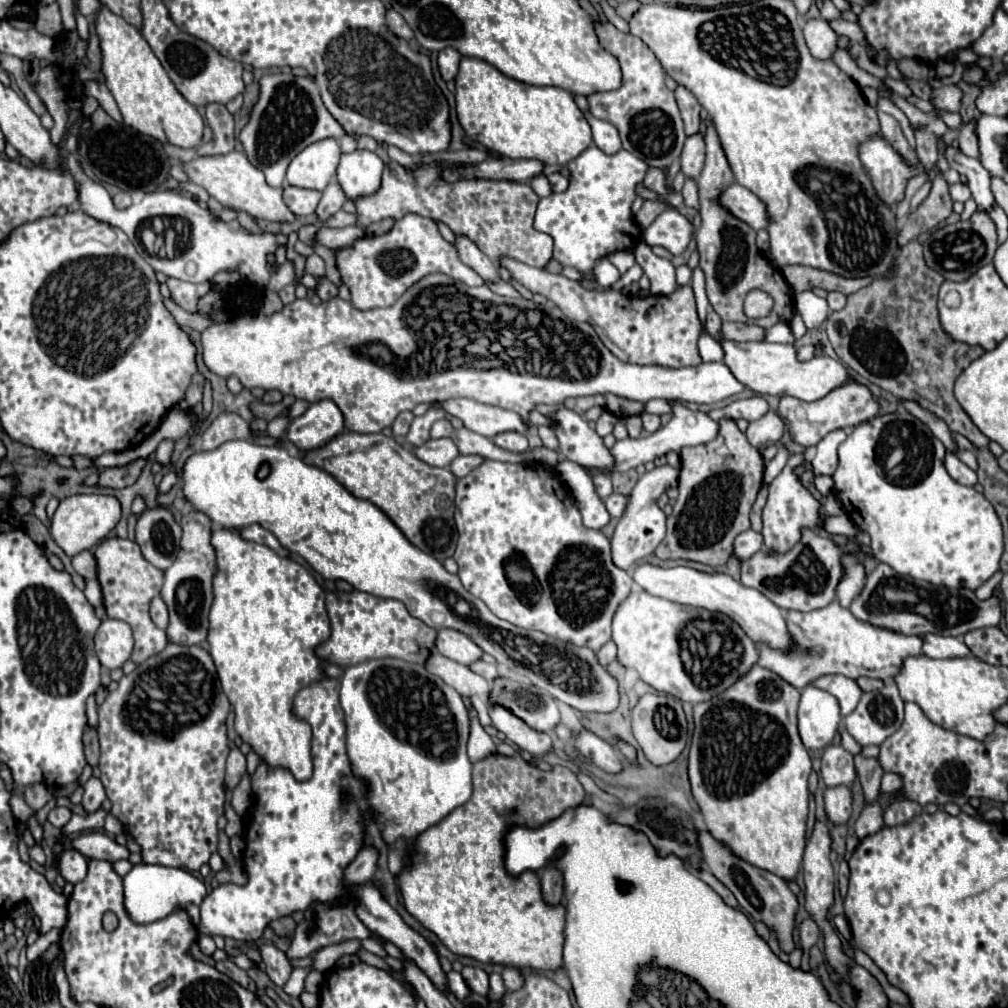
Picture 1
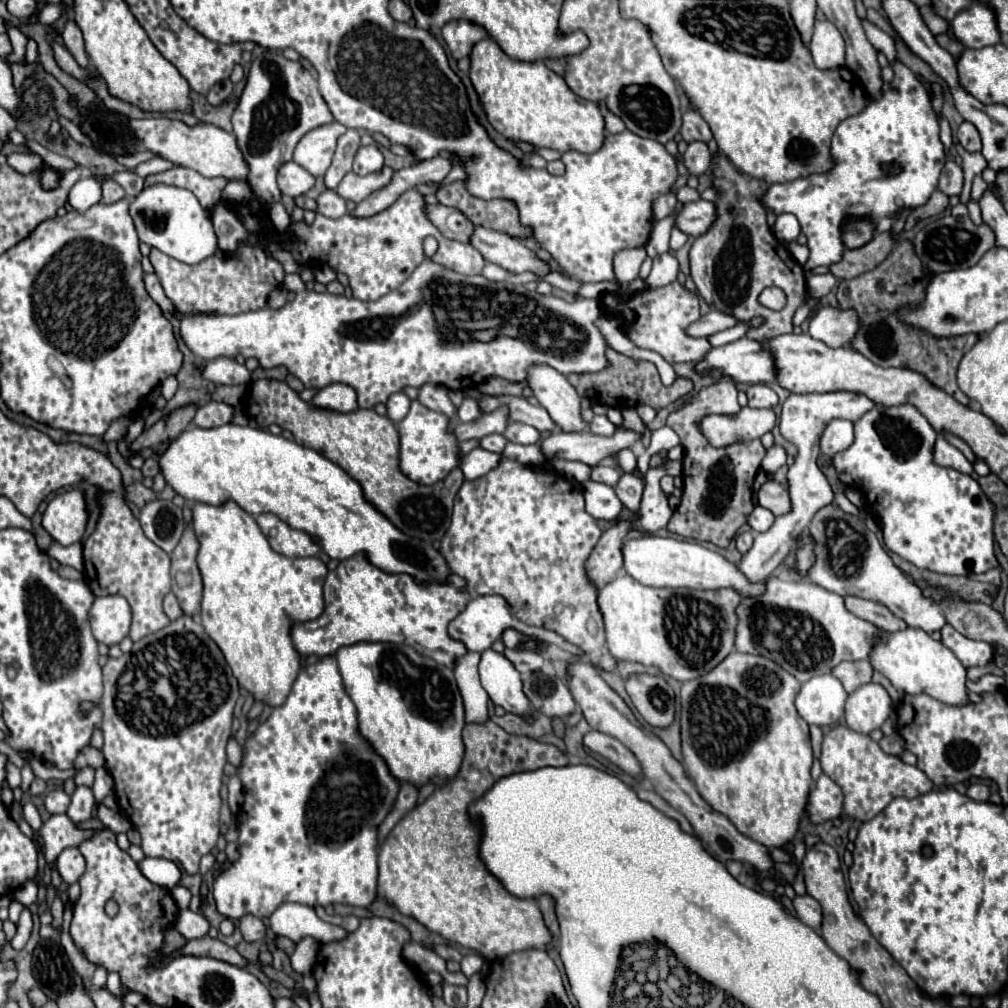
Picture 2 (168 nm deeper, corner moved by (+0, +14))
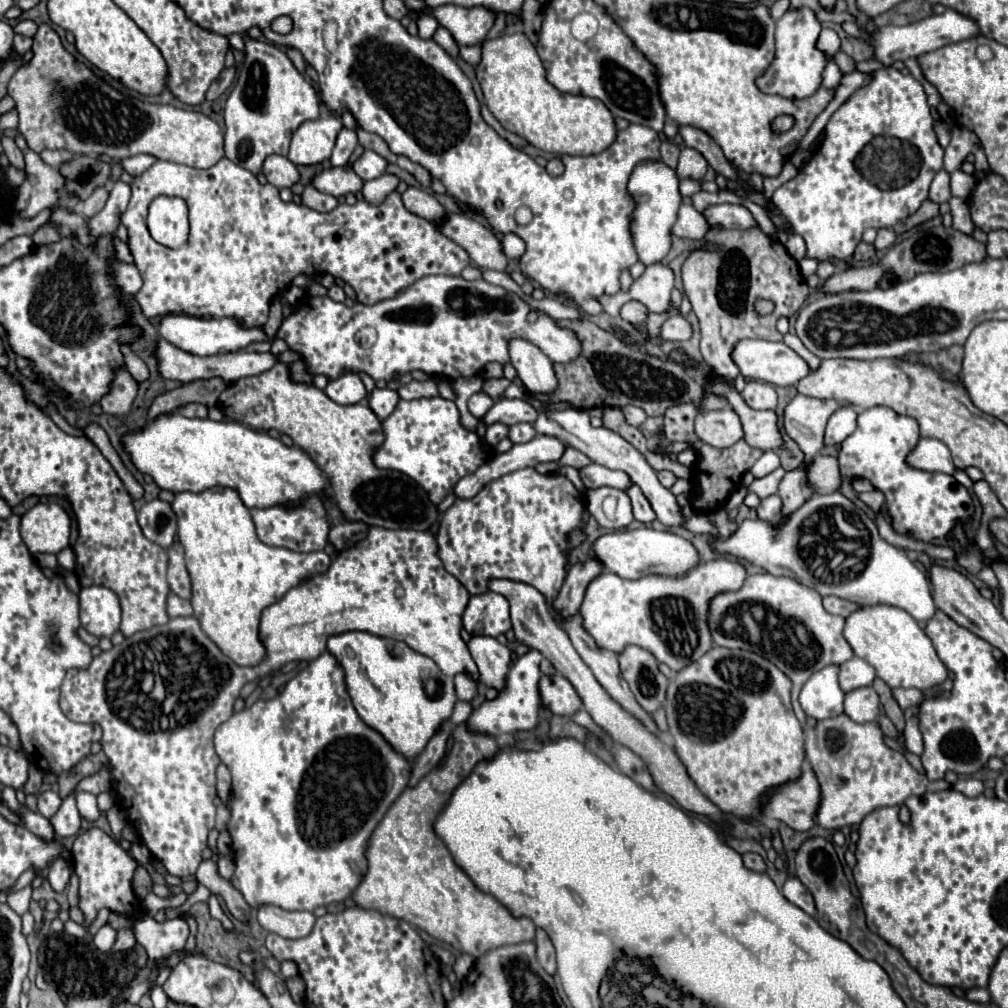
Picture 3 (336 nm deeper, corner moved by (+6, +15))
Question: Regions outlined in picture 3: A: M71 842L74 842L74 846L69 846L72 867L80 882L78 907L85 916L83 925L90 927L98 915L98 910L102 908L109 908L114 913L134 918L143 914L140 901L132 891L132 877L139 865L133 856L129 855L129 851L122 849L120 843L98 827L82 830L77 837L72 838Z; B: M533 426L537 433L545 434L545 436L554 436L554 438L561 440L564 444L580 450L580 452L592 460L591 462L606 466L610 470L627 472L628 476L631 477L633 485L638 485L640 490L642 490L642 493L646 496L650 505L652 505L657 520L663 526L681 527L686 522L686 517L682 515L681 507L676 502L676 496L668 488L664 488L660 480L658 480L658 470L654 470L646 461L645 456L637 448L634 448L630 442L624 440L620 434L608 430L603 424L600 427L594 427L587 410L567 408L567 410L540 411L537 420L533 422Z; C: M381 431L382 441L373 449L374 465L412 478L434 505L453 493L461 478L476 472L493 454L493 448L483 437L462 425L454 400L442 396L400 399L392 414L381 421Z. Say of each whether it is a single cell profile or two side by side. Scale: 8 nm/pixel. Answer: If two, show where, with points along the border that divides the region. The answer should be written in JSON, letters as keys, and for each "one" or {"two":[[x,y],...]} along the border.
{"A":"one","B":"one","C":"one"}

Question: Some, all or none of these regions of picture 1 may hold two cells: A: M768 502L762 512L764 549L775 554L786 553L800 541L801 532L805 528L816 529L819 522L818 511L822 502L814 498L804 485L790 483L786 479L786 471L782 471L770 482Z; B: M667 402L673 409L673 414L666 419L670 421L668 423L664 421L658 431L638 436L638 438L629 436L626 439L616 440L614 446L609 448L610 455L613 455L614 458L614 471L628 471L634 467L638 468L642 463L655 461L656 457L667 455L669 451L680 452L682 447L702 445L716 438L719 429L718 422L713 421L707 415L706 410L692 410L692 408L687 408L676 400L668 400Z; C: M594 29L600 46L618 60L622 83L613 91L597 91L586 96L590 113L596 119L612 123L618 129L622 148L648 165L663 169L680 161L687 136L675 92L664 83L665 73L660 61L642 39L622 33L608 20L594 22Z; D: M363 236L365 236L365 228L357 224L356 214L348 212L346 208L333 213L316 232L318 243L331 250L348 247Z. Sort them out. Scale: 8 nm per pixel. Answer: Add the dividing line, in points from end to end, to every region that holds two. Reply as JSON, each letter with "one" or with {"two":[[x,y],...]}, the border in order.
{"A":"one","B":"one","C":"one","D":{"two":[[356,224],[341,227],[322,225]]}}

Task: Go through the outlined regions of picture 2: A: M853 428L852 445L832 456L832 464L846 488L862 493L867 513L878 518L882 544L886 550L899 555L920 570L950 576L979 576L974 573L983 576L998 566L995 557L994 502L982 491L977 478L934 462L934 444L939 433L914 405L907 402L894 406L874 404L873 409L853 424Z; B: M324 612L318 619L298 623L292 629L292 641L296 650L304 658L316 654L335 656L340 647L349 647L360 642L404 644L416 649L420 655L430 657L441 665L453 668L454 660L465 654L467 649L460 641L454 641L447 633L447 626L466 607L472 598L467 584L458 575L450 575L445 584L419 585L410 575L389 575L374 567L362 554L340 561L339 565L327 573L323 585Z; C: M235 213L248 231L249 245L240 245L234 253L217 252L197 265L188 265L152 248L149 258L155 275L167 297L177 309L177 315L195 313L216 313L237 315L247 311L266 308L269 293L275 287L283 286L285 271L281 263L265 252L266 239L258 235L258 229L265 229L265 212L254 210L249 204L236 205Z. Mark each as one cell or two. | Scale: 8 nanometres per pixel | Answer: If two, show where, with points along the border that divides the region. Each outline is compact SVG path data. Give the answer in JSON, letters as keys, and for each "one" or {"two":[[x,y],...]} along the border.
{"A":"one","B":"one","C":"one"}

